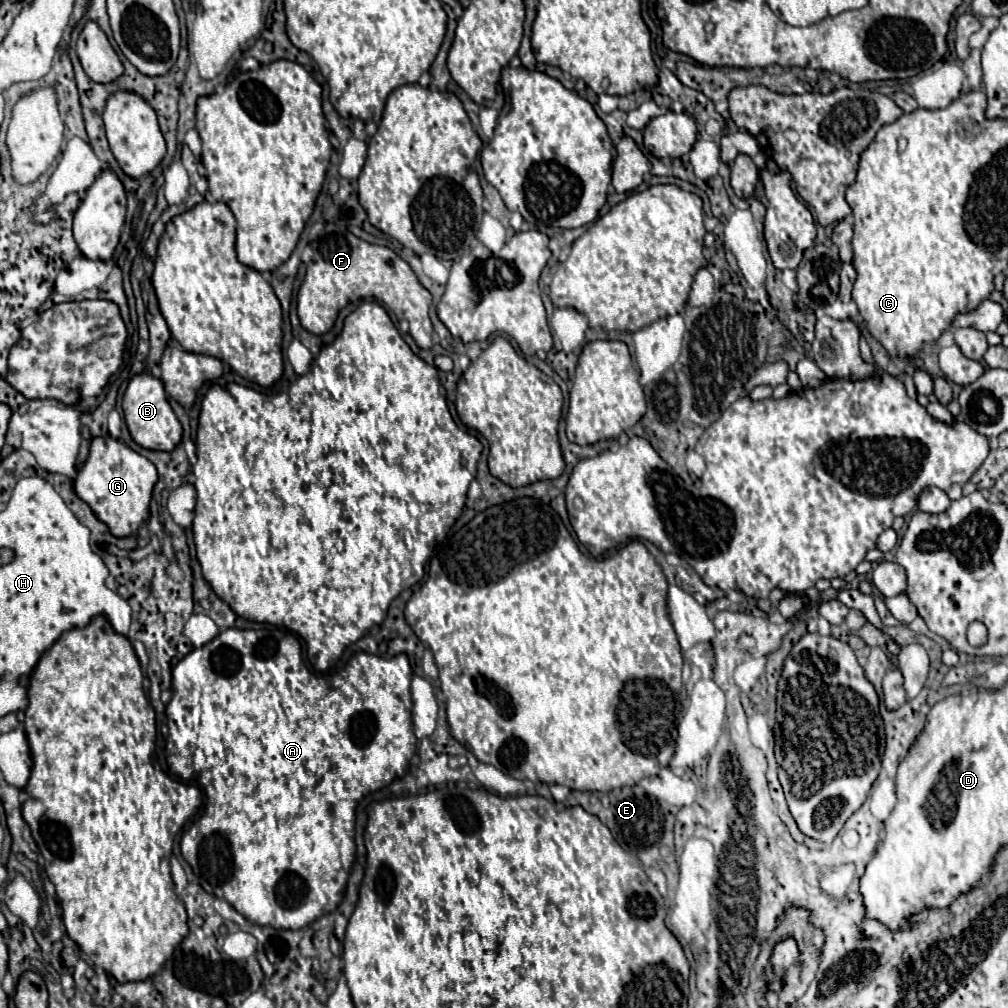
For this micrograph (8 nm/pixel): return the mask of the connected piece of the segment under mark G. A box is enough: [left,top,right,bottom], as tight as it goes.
[74,436,156,538]

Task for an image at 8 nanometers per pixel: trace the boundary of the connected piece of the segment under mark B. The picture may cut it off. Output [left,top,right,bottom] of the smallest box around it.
[122,374,182,452]

